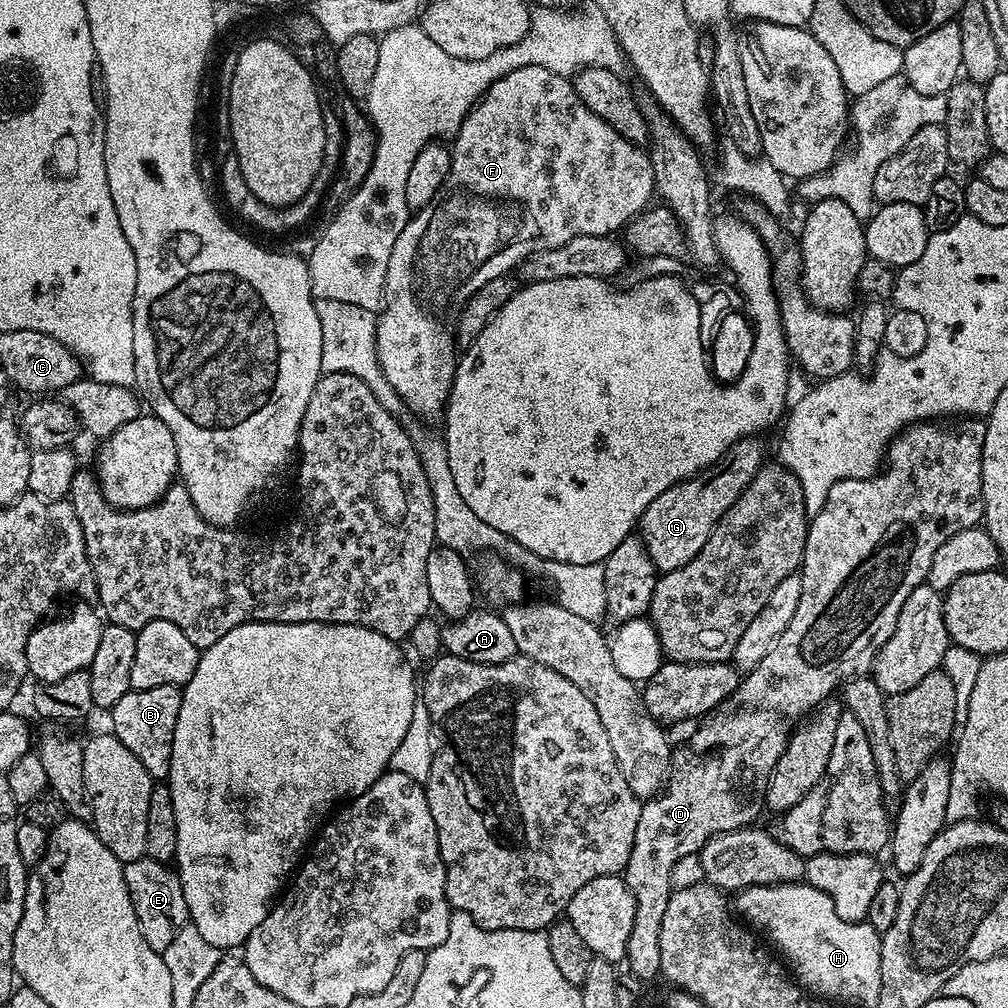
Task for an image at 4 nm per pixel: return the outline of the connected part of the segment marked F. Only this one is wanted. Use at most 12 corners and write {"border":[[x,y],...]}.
{"border":[[569,77],[498,78],[386,266],[376,353],[448,407],[474,290],[649,207]]}

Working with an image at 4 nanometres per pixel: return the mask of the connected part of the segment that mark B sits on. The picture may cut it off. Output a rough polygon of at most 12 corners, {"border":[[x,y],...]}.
{"border":[[181,689],[129,690],[110,710],[117,736],[167,781]]}

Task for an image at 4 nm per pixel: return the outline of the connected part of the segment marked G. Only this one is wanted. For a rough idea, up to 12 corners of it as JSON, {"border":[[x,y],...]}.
{"border":[[755,435],[646,506],[663,574],[686,566],[766,463]]}

